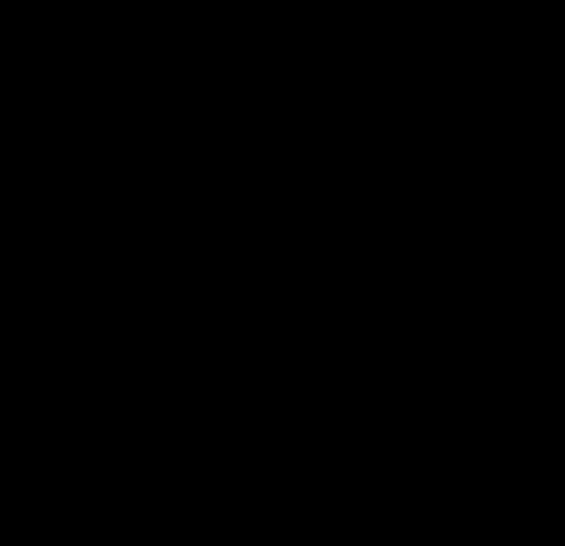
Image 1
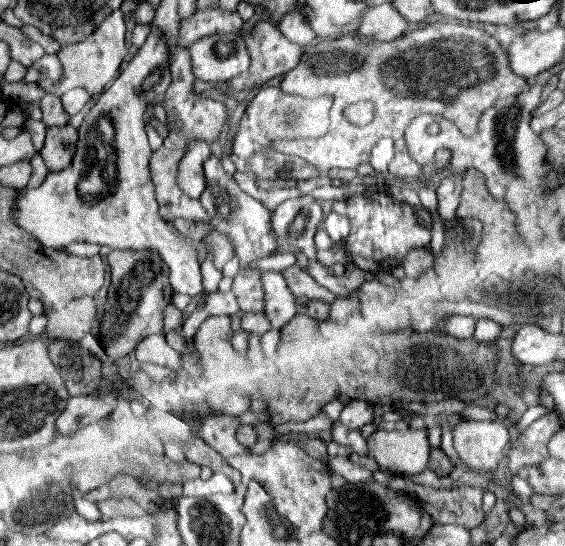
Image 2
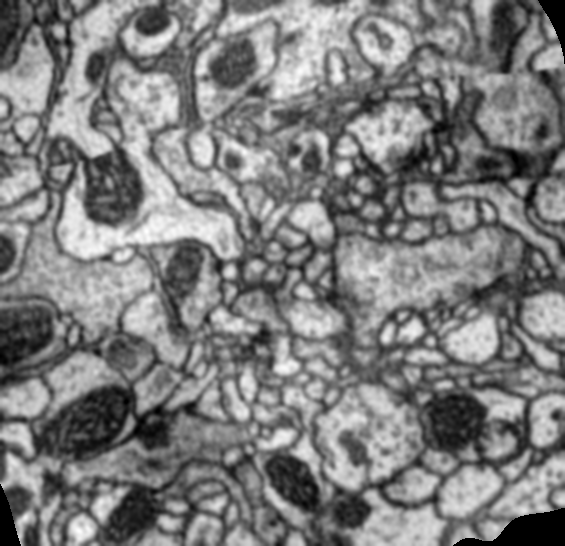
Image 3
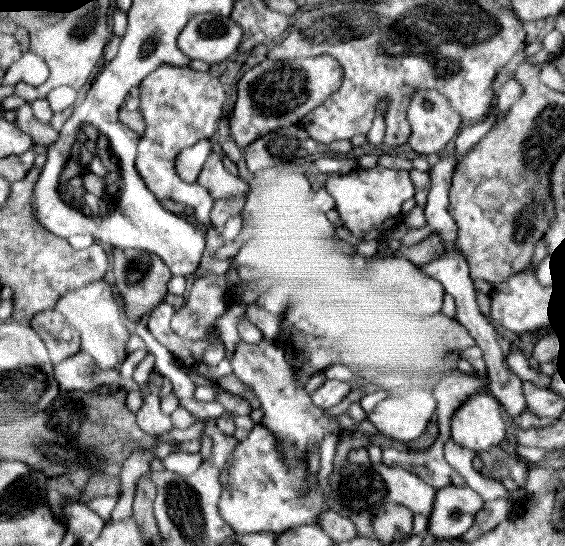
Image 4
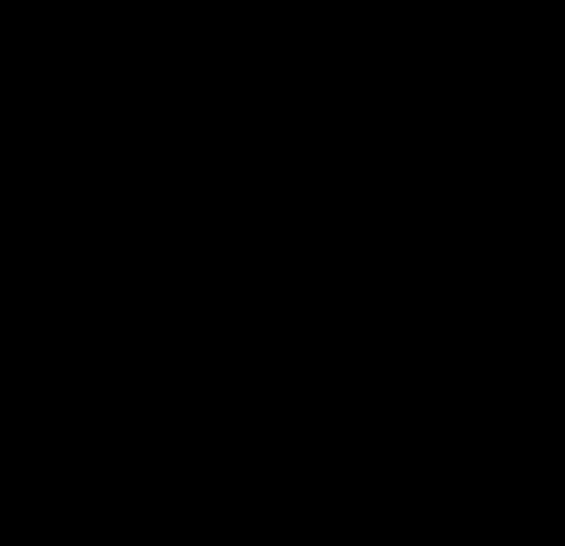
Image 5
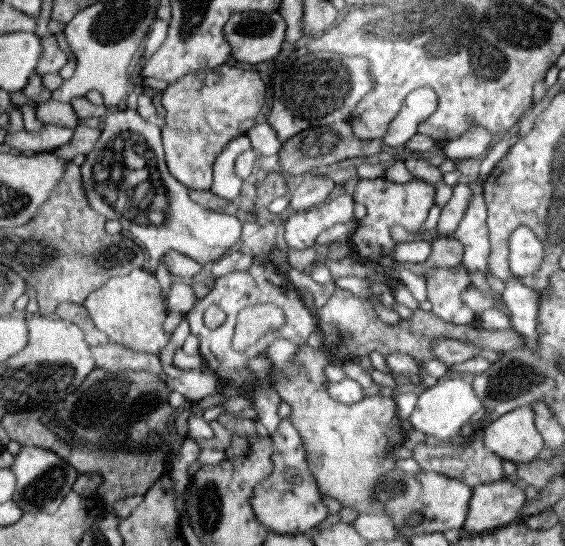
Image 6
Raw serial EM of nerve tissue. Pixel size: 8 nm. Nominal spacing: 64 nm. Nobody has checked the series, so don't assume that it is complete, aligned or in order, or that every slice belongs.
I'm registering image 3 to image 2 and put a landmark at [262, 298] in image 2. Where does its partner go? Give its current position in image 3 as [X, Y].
[306, 238]

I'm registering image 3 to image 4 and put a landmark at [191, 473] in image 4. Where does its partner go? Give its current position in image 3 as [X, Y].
[292, 447]

